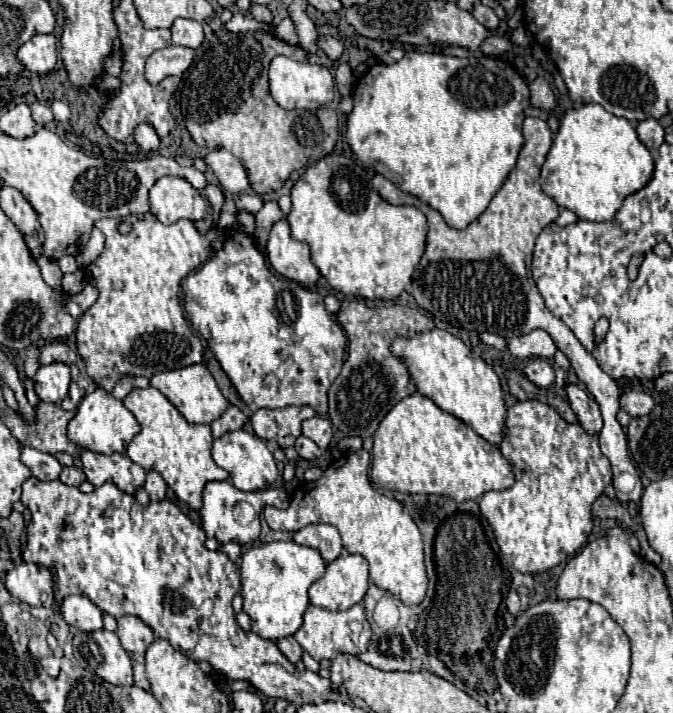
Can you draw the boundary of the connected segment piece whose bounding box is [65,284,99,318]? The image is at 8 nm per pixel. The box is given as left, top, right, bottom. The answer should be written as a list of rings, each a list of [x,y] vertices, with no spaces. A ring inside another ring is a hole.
[[[87,284],[81,294],[75,294],[75,296],[67,296],[67,298],[65,298],[65,310],[67,310],[73,318],[79,318],[79,316],[97,300],[97,296],[99,296],[97,288],[95,288],[93,284]]]

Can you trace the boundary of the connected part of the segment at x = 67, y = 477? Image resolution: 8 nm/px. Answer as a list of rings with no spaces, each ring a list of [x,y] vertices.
[[[69,466],[69,468],[63,468],[59,480],[61,480],[63,484],[67,484],[67,486],[79,486],[81,482],[85,482],[85,474],[83,474],[83,470],[77,468],[77,466]]]

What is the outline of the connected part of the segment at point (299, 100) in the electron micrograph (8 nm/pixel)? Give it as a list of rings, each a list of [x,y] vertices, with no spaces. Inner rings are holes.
[[[275,56],[269,66],[269,88],[273,100],[285,108],[303,108],[303,110],[315,110],[321,106],[327,106],[333,100],[333,76],[325,66],[315,66],[315,64],[305,64],[305,62],[295,62],[287,56]]]

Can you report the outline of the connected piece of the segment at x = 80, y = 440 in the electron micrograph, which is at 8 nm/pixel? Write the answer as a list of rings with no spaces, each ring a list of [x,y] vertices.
[[[97,388],[95,392],[87,394],[81,404],[77,406],[77,412],[73,420],[69,422],[69,438],[85,450],[99,452],[99,454],[113,454],[113,452],[125,452],[133,436],[139,432],[139,422],[137,418],[123,406],[121,400],[113,398],[111,392]]]

